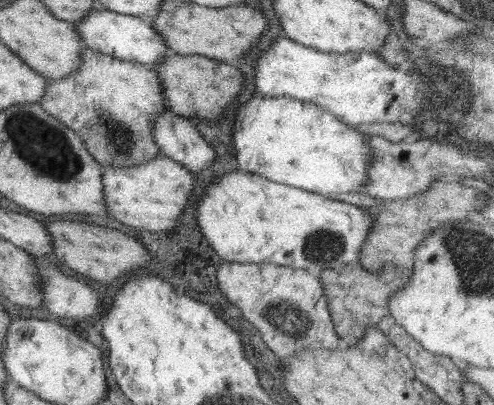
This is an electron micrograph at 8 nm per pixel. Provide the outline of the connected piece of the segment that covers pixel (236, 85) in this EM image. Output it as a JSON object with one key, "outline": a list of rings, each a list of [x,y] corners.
{"outline":[[[169,53],[163,61],[154,65],[154,73],[160,81],[166,107],[174,114],[186,118],[196,117],[218,123],[232,101],[240,95],[244,77],[231,63],[212,60],[200,55],[180,56]]]}

